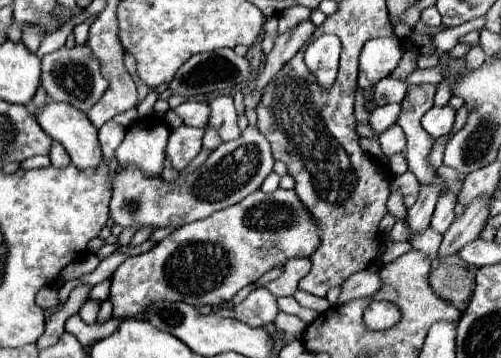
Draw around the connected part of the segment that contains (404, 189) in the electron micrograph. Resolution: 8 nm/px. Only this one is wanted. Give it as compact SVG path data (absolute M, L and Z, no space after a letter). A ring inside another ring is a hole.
M405 172L401 176L391 178L391 190L399 190L403 194L403 198L405 198L405 206L411 208L419 198L421 186L419 186L417 178L411 172Z

